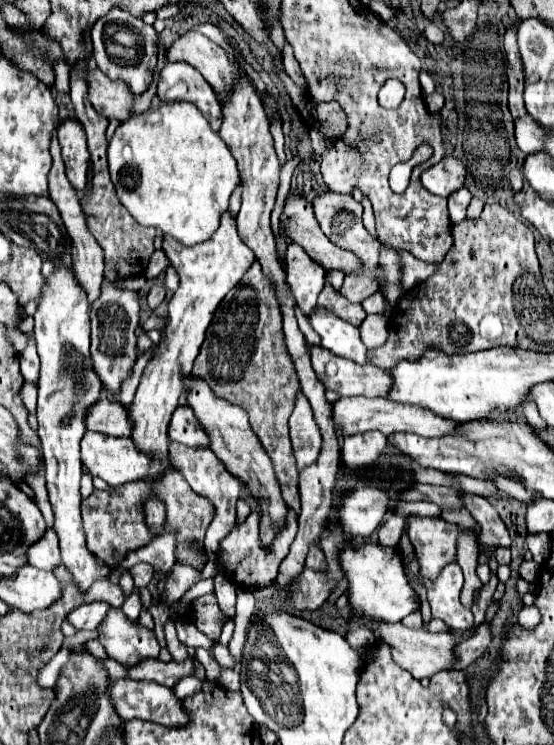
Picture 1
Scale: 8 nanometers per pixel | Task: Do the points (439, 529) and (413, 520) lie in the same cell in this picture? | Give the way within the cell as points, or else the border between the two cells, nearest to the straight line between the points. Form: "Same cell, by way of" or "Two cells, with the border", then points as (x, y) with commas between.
Same cell, by way of (426, 525)

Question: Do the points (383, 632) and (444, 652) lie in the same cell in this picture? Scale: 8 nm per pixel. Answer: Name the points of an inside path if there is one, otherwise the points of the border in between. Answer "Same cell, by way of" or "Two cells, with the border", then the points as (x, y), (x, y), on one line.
Same cell, by way of (413, 654)

